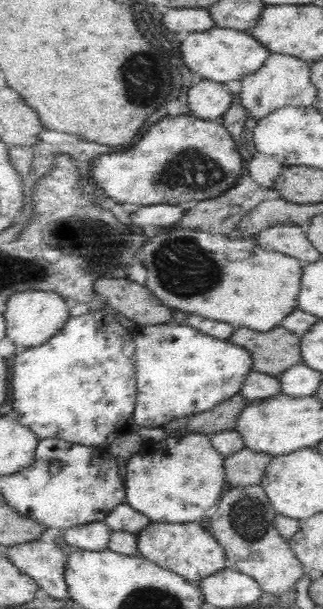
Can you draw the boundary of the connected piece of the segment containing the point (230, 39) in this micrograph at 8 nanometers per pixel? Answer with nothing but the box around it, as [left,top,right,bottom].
[180,26,272,83]

